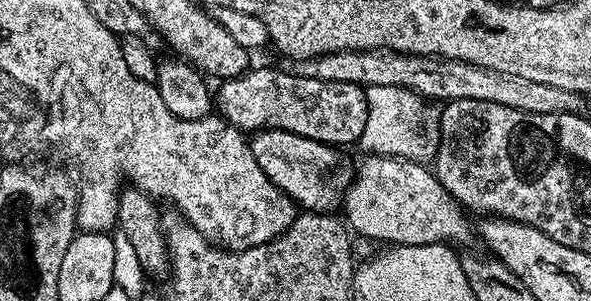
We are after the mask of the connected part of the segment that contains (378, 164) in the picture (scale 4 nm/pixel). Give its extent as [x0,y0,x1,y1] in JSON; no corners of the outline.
[344,155,472,246]

